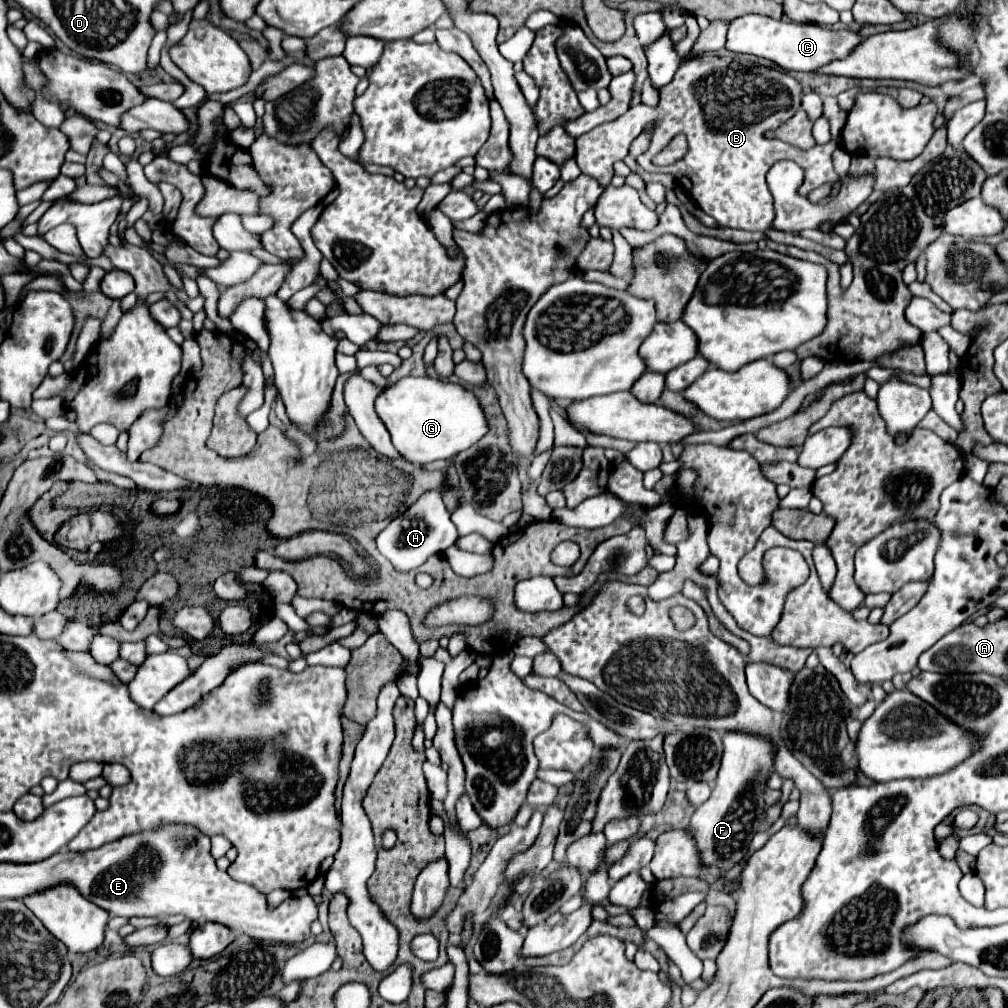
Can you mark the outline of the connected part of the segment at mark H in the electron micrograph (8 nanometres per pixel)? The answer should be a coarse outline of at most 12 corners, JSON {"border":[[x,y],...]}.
{"border":[[429,490],[379,534],[401,572],[459,540],[441,492]]}

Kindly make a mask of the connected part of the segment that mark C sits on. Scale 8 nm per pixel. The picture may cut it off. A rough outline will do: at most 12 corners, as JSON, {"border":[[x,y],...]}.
{"border":[[745,14],[725,48],[811,72],[845,58],[863,36],[849,28]]}

